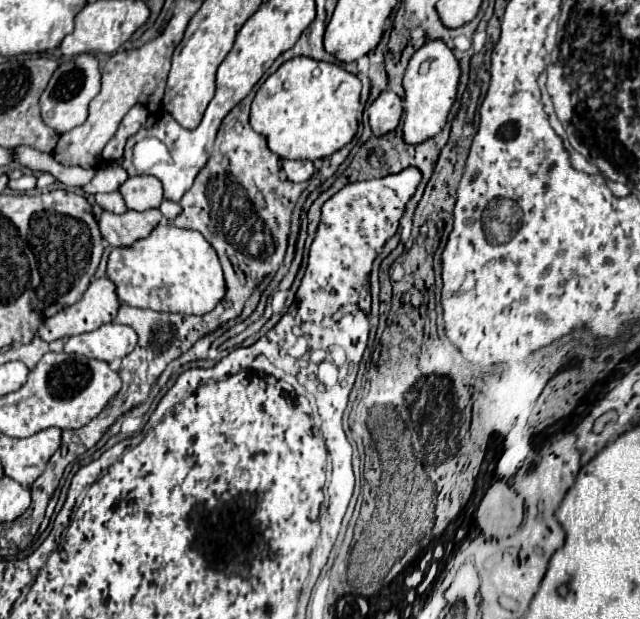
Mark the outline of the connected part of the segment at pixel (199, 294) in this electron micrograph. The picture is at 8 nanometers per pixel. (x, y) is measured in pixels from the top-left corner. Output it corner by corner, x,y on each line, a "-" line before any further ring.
170,223
158,225
146,239
136,241
132,247
112,249
106,273
116,283
116,293
122,303
162,313
206,315
226,293
222,267
210,243
202,233

